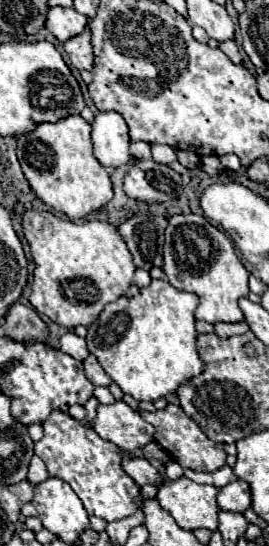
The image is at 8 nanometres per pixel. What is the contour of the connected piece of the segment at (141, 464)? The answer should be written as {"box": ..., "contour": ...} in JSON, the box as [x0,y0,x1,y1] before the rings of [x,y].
{"box":[122,456,162,486],"contour":[[[138,456],[124,458],[122,468],[138,486],[144,486],[144,484],[160,486],[162,484],[162,478],[160,478],[158,470],[146,458],[138,458]]]}

